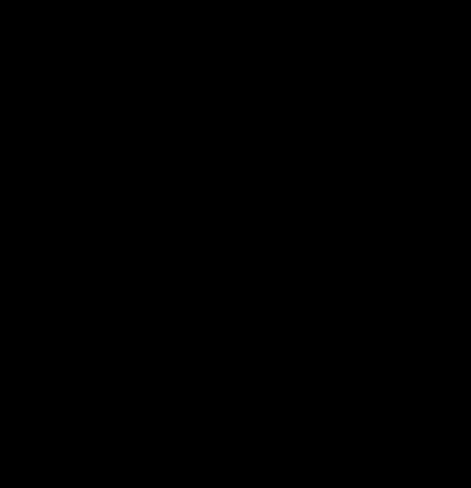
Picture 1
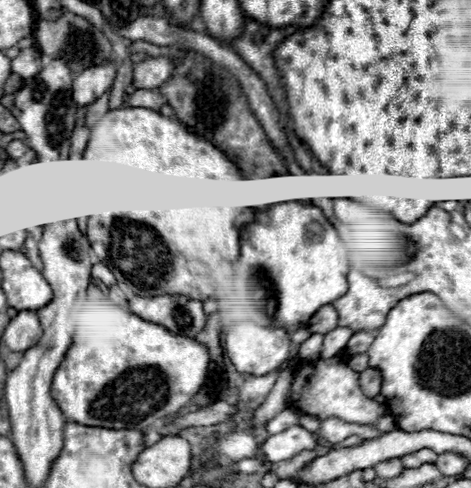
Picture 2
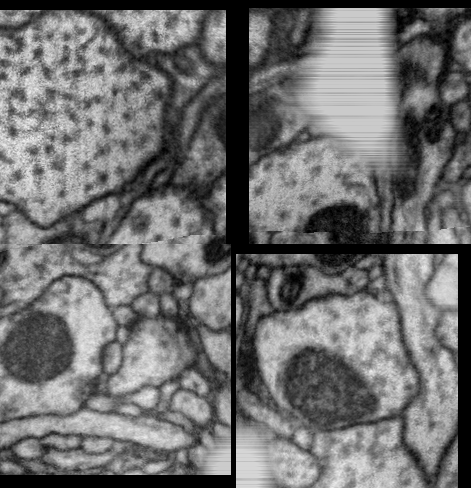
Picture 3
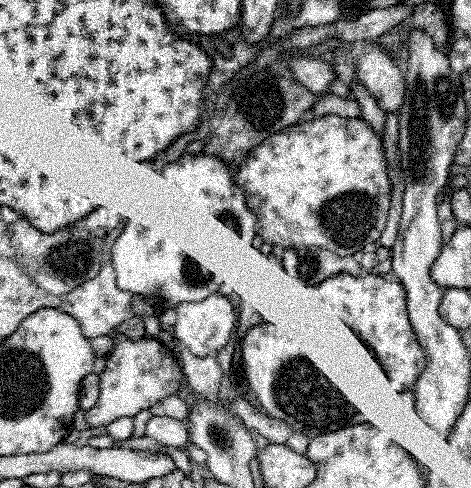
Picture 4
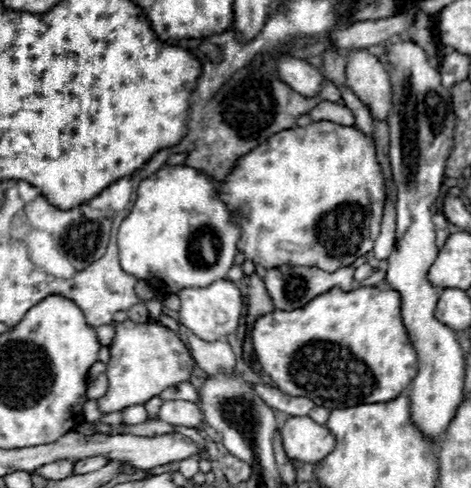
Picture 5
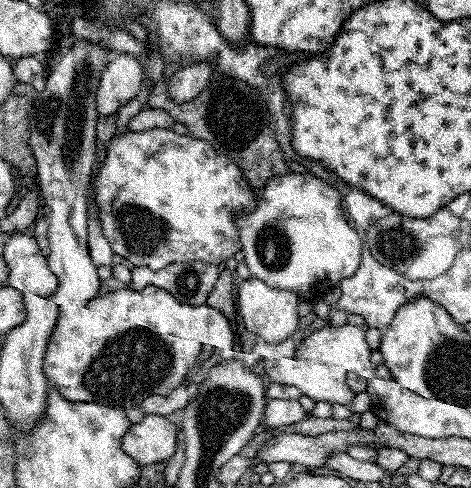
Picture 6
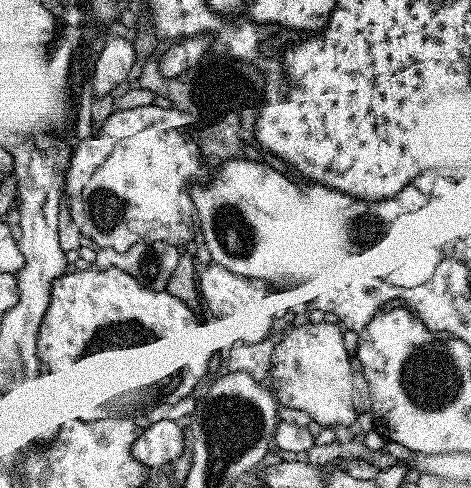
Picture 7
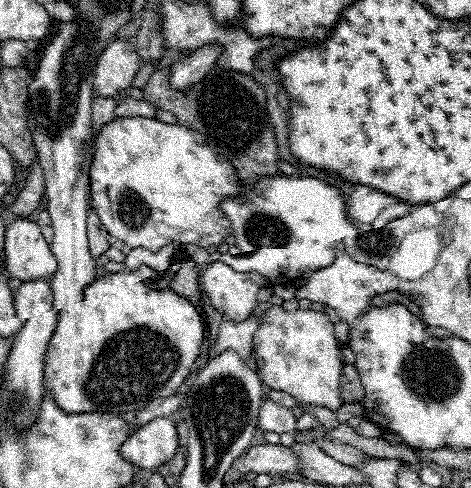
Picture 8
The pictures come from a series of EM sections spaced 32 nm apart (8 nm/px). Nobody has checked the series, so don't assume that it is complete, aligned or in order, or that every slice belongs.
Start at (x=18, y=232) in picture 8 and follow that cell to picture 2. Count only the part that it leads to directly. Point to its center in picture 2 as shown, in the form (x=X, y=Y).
(x=25, y=289)

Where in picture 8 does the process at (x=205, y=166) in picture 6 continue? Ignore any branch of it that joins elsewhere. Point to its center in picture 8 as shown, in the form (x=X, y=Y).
(x=152, y=182)

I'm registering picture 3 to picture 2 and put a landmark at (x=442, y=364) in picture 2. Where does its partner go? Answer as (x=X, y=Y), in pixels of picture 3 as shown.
(x=44, y=350)

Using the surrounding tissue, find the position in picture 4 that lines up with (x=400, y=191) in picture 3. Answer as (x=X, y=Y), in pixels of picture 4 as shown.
(x=411, y=176)

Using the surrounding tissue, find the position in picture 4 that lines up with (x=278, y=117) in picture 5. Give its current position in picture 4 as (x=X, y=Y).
(x=286, y=111)

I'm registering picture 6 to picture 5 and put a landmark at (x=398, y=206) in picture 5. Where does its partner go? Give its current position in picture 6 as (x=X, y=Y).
(x=84, y=207)

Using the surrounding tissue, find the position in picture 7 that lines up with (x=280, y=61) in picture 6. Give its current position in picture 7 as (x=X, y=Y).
(x=283, y=40)

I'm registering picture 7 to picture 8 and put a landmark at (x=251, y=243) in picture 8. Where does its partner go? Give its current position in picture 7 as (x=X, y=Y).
(x=218, y=240)

